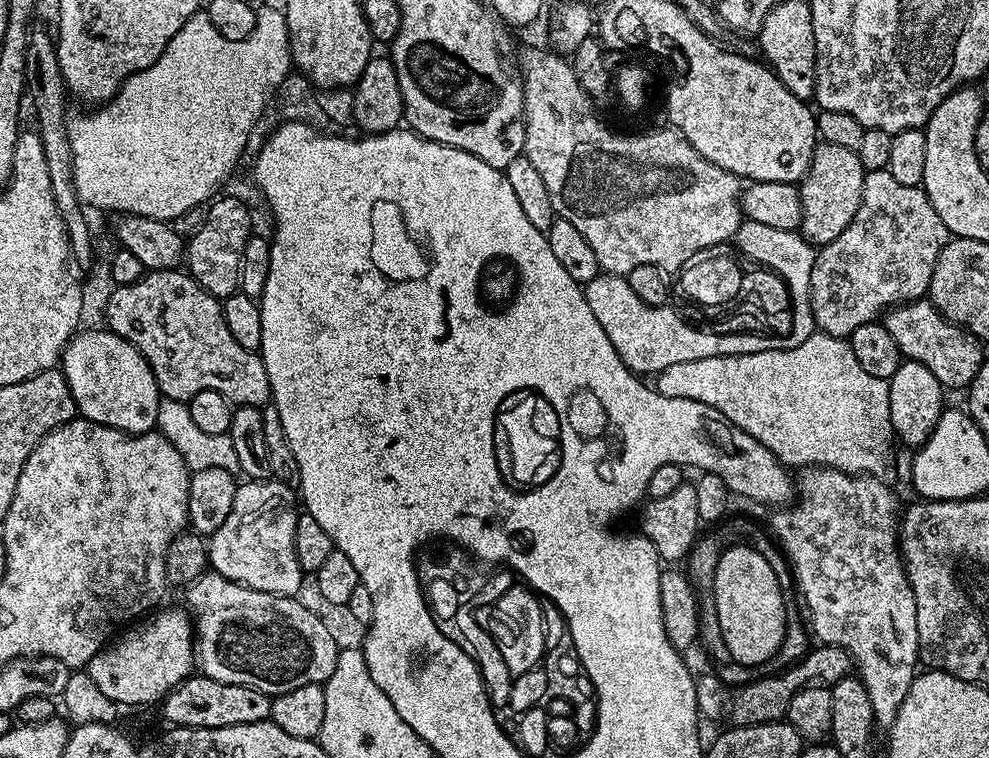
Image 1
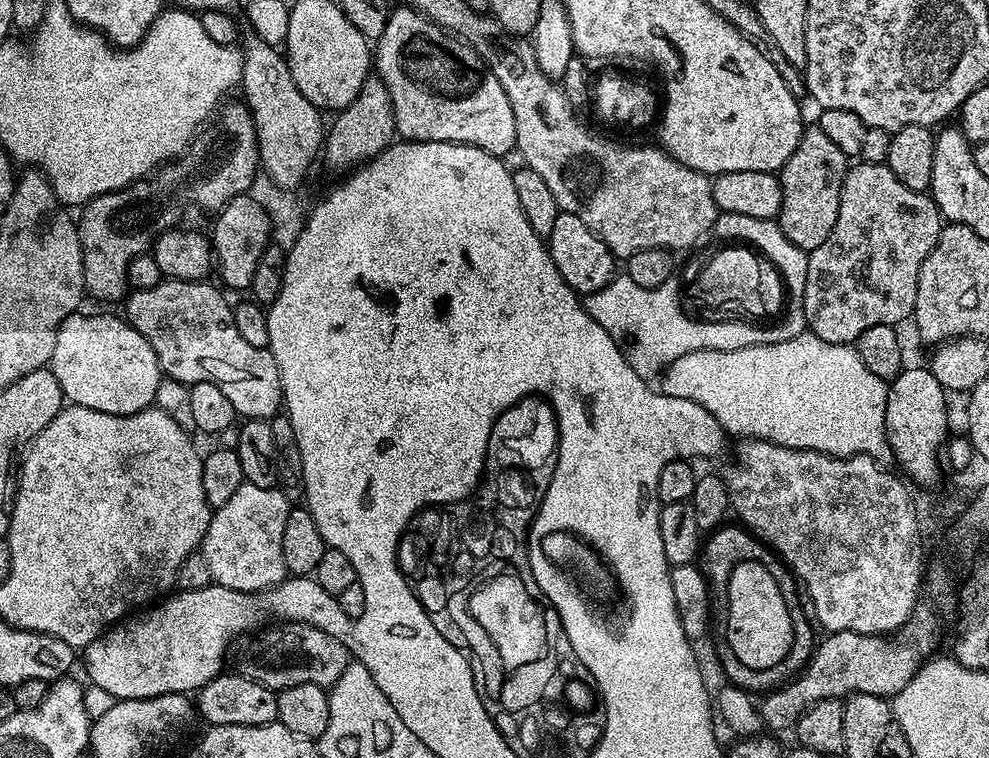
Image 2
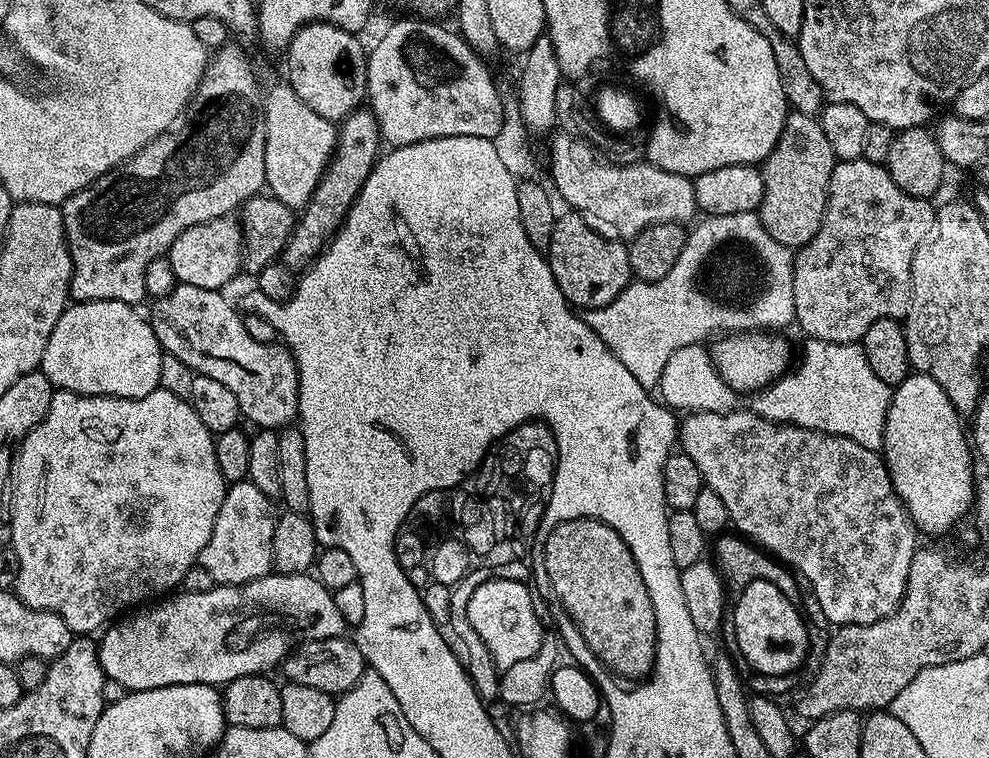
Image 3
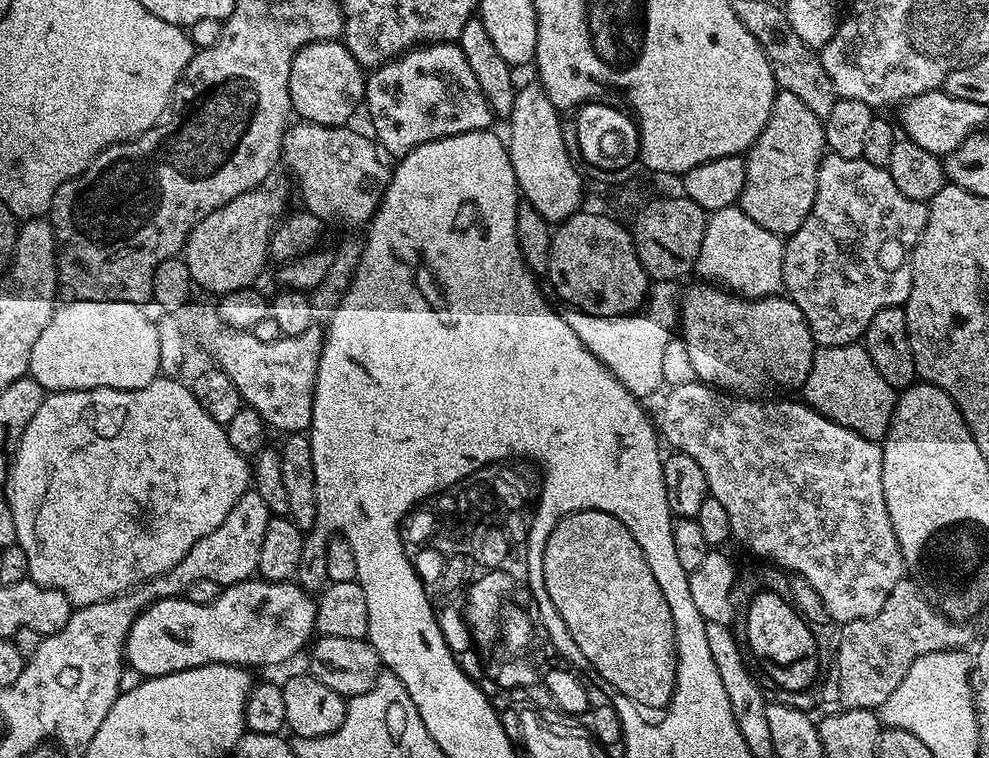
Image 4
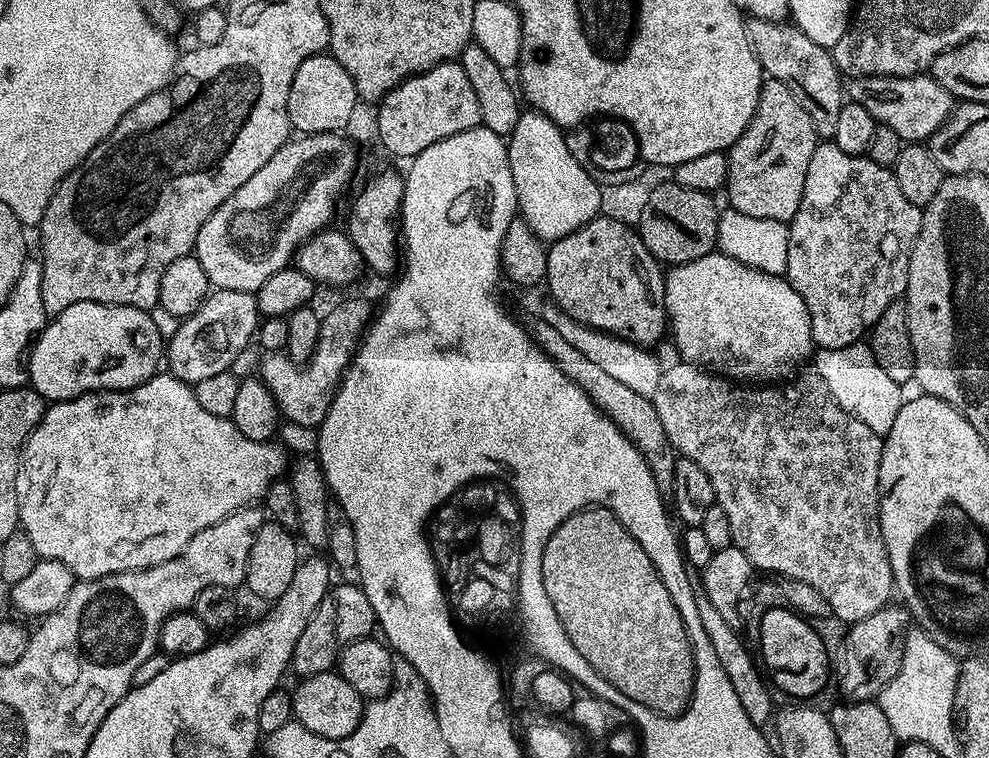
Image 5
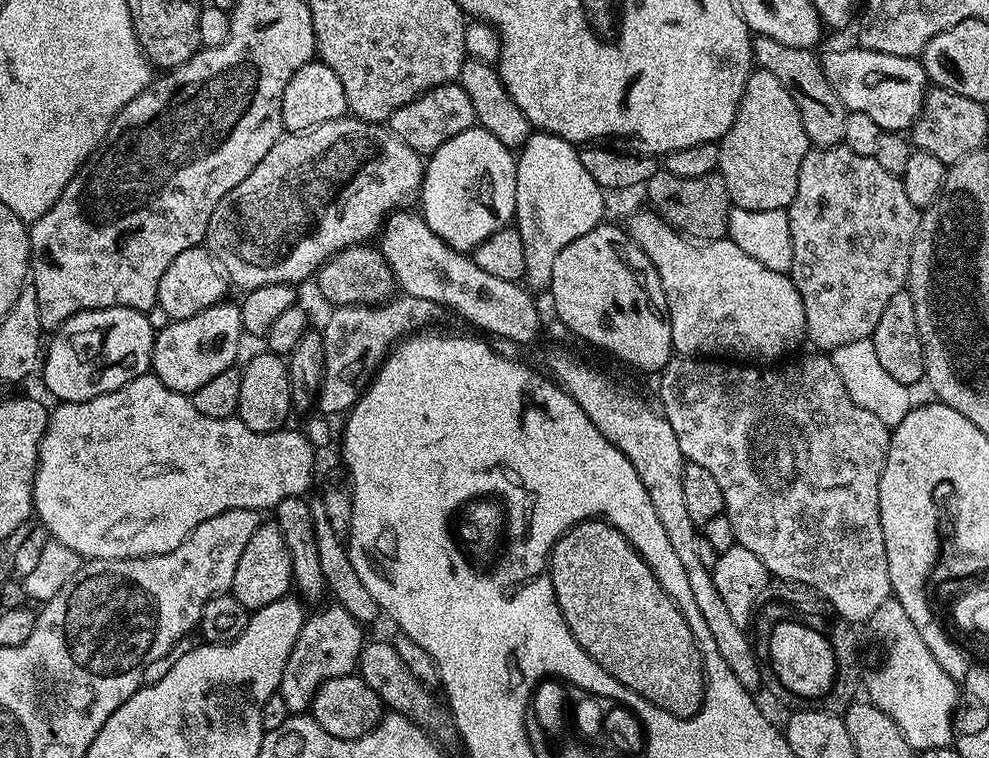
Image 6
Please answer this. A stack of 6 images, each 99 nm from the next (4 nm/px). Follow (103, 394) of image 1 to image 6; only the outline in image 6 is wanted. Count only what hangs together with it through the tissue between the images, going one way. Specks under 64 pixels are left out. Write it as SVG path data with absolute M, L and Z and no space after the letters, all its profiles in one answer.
M99 308L93 312L80 312L71 316L61 328L55 329L52 341L47 341L42 356L44 384L60 402L77 404L95 396L118 390L134 378L145 375L152 367L154 330L147 315L133 308Z

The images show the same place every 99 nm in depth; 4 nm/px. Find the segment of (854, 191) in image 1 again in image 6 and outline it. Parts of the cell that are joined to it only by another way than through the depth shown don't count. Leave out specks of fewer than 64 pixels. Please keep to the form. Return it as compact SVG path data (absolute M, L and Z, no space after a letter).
M756 70L744 84L744 97L736 109L732 129L719 141L719 175L724 178L728 199L746 210L787 209L791 204L804 156L810 141L800 120L794 98L774 74Z

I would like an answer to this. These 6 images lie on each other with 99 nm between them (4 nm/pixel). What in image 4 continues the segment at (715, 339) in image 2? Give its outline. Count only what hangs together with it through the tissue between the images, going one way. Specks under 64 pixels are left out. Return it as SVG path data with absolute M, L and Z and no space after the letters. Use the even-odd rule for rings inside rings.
M723 208L711 213L708 217L706 234L702 238L700 258L696 261L695 271L701 272L701 277L723 286L727 291L736 293L745 298L759 298L762 296L775 296L783 289L782 258L784 257L785 241L779 236L770 234L770 230L762 230L754 218L746 218L746 214L739 208ZM656 282L651 285L647 301L635 314L627 316L595 316L586 314L577 308L565 307L560 312L562 322L578 334L582 346L630 390L637 398L645 398L651 392L662 388L662 357L666 342L674 338L674 329L678 324L678 296L672 293L673 285L668 282Z

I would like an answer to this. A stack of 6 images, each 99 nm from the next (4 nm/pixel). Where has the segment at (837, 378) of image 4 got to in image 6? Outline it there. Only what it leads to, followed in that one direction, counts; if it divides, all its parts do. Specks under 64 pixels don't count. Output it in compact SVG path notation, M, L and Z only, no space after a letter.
M871 339L858 342L846 342L846 346L831 349L830 359L838 370L838 378L842 378L842 386L846 386L846 394L862 410L870 410L889 430L898 426L902 418L914 406L913 389L909 385L896 381L883 366L878 363L878 354L874 351Z

